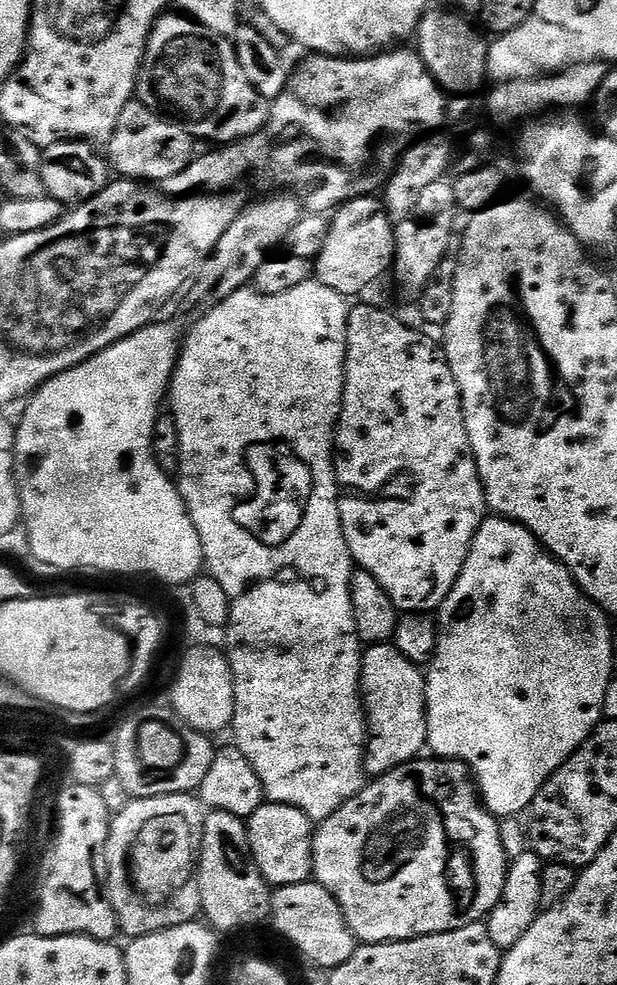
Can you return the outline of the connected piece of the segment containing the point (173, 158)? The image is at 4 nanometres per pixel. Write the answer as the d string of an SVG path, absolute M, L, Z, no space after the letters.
M133 102L122 110L118 126L107 141L106 156L121 177L133 182L167 182L188 167L194 156L192 144L193 137L187 136L178 125L157 116L144 104Z

